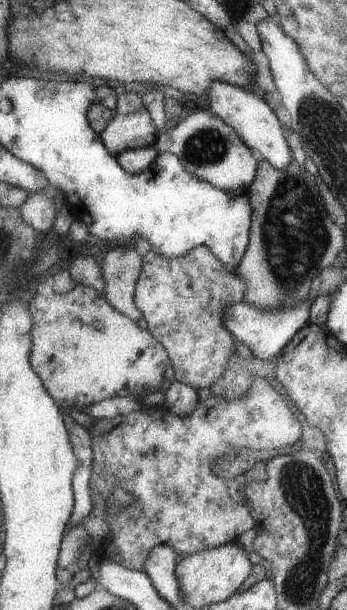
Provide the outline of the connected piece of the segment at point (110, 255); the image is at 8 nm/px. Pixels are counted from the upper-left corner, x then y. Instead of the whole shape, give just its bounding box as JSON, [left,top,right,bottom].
[101,247,143,321]

